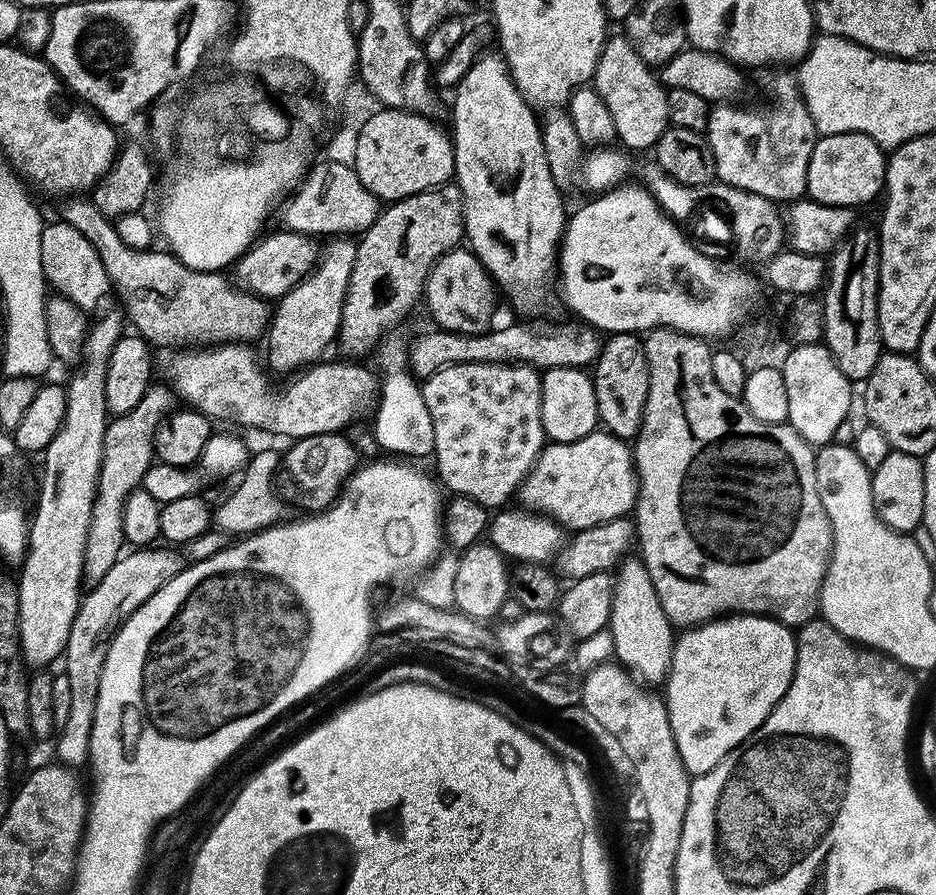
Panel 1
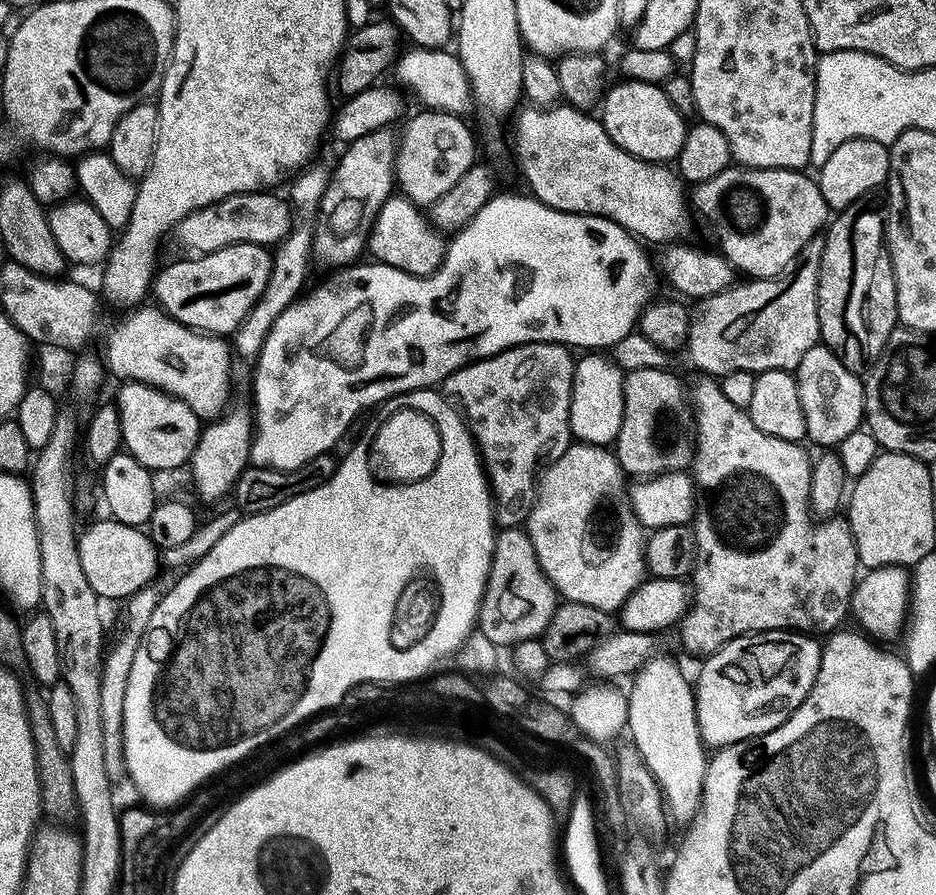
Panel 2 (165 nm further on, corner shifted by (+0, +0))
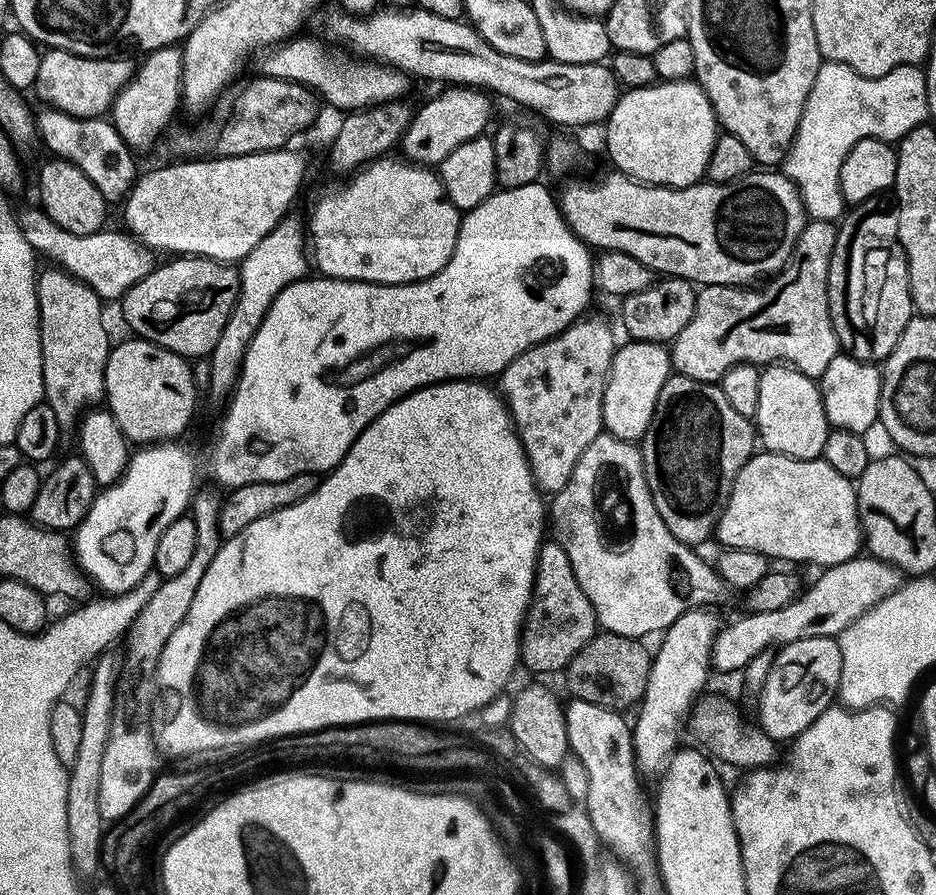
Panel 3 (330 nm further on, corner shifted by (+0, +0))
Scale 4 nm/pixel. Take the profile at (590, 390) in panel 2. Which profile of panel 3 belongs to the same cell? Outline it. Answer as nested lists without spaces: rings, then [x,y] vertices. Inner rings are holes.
[[[632,340],[628,344],[621,343],[616,349],[612,365],[608,371],[608,381],[604,387],[602,398],[603,431],[609,432],[623,440],[639,441],[646,429],[650,426],[654,406],[658,402],[658,394],[673,371],[670,352],[664,344],[652,344],[649,340]]]

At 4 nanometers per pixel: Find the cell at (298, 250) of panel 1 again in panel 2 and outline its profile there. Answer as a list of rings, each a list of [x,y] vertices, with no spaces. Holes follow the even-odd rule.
[[[235,244],[222,250],[176,260],[159,269],[154,277],[155,303],[170,318],[195,332],[231,337],[250,314],[254,302],[266,290],[272,269],[272,252],[263,244]]]

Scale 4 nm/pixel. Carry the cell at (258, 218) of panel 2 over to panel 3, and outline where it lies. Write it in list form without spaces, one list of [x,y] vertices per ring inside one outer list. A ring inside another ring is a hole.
[[[39,206],[17,207],[15,216],[23,237],[36,254],[46,256],[55,267],[64,269],[86,286],[90,286],[90,290],[94,290],[101,301],[119,301],[134,285],[142,282],[142,278],[146,278],[146,274],[150,274],[154,267],[153,249],[140,243],[127,231],[101,230],[94,234],[70,234],[70,230],[62,230],[62,226],[51,220]]]

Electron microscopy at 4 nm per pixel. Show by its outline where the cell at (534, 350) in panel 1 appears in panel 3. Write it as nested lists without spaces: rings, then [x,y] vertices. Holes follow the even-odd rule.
[[[809,219],[792,251],[791,261],[763,286],[710,284],[696,294],[694,318],[670,344],[673,369],[707,384],[719,381],[739,364],[790,364],[818,378],[841,351],[828,309],[827,276],[837,225]]]

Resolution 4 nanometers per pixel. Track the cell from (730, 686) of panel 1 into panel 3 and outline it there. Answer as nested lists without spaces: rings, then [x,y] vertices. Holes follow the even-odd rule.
[[[831,636],[802,638],[798,642],[783,645],[773,660],[773,668],[762,688],[758,711],[759,727],[775,742],[791,742],[796,739],[806,726],[810,726],[827,708],[833,707],[840,690],[842,678],[842,650],[839,639]]]

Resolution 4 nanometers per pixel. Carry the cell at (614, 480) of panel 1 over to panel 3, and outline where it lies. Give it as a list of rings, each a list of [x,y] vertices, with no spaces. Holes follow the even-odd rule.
[[[767,450],[757,451],[744,465],[742,470],[738,470],[738,478],[734,478],[732,489],[728,499],[723,501],[720,509],[720,519],[716,521],[714,529],[715,539],[721,540],[724,548],[741,548],[742,550],[754,550],[760,552],[767,558],[776,560],[793,560],[796,564],[820,564],[827,566],[830,564],[842,564],[847,560],[852,560],[862,552],[862,533],[860,530],[860,515],[856,509],[856,485],[851,479],[844,477],[834,470],[823,458],[815,460],[799,460],[790,458],[786,454],[769,452]]]

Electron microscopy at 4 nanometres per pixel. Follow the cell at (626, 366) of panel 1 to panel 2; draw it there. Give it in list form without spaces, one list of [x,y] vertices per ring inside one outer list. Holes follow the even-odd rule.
[[[639,368],[624,373],[622,426],[616,435],[614,451],[620,469],[632,478],[651,478],[687,469],[694,459],[694,426],[689,420],[690,396],[684,384],[668,368]]]

